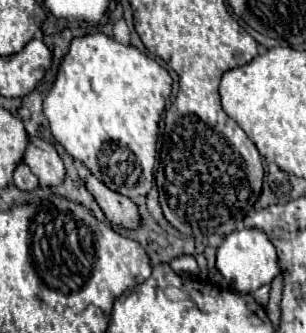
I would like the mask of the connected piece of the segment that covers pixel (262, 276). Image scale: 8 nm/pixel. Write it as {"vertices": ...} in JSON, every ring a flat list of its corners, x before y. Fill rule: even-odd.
{"vertices":[[236,230,224,238,222,246,216,250,216,270,224,278,228,290,246,294,256,292,262,284,270,284,270,280,280,272,278,256,272,242,260,230]]}

